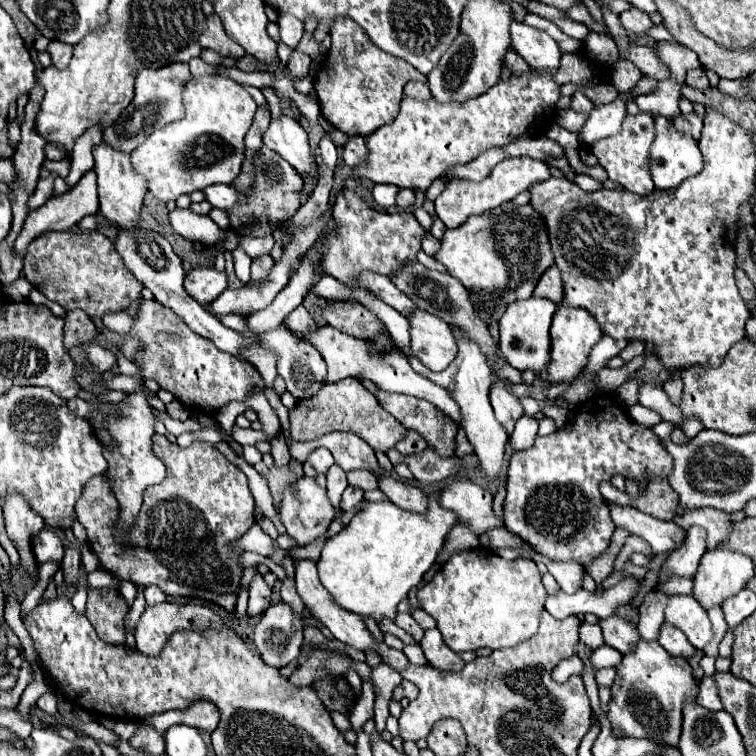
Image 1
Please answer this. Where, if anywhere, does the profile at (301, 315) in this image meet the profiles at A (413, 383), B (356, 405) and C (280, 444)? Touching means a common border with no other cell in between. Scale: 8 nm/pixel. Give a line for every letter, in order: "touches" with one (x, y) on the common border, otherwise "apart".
A: touches (310, 331)
B: apart
C: apart

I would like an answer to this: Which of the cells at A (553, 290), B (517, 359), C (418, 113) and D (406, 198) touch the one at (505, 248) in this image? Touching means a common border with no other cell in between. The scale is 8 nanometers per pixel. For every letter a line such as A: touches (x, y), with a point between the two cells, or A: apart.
A: touches (540, 277)
B: touches (512, 303)
C: apart
D: apart

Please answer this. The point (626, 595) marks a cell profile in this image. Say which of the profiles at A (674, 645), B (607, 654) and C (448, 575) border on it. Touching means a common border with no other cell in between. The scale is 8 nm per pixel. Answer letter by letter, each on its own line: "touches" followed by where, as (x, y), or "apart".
A: apart
B: apart
C: touches (544, 600)

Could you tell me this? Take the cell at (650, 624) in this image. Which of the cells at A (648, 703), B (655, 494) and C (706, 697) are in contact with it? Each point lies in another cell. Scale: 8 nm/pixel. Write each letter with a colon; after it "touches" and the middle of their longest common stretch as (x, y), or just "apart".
A: touches (648, 640)
B: apart
C: apart

